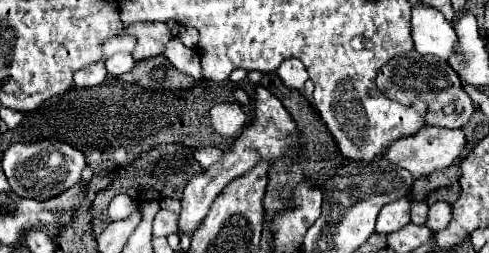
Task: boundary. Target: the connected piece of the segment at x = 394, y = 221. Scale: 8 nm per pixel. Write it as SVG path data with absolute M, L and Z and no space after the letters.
M407 195L383 206L377 216L377 232L389 234L409 224L409 212L413 200L411 195Z

